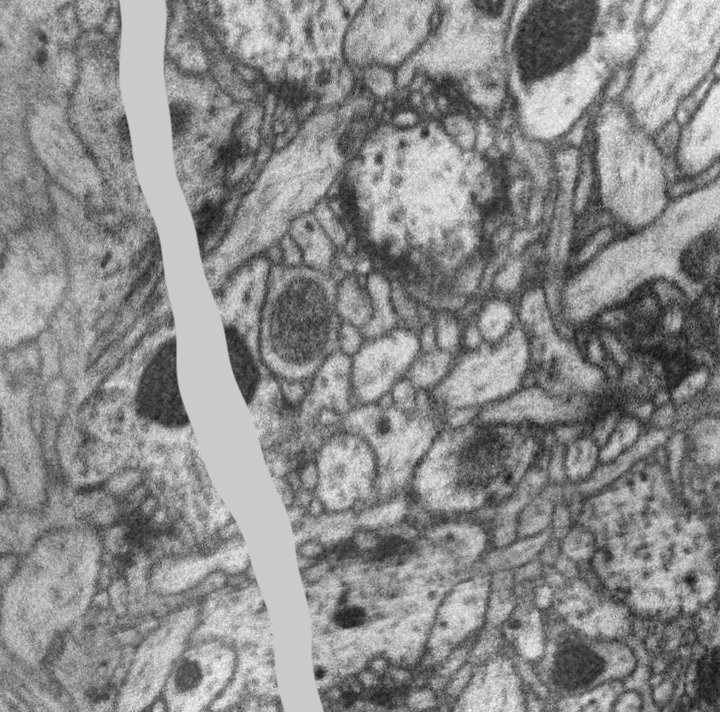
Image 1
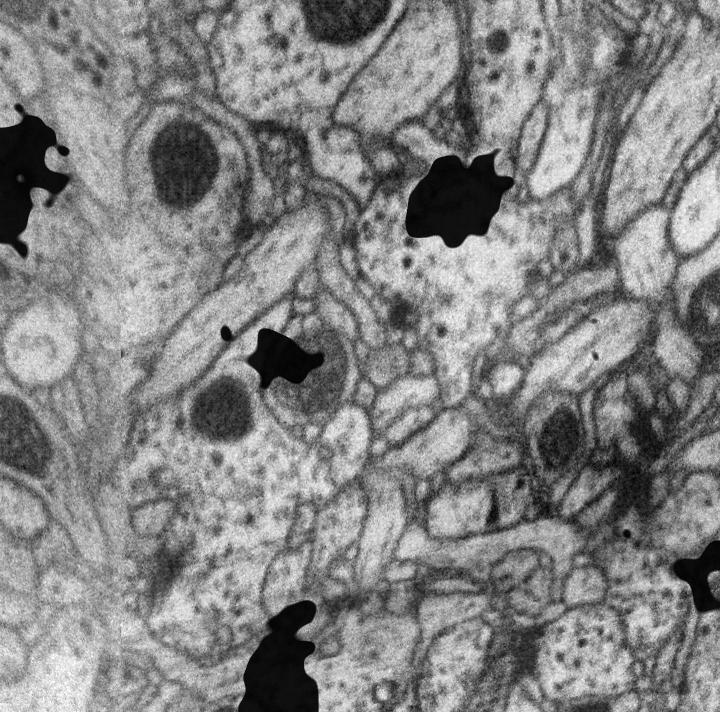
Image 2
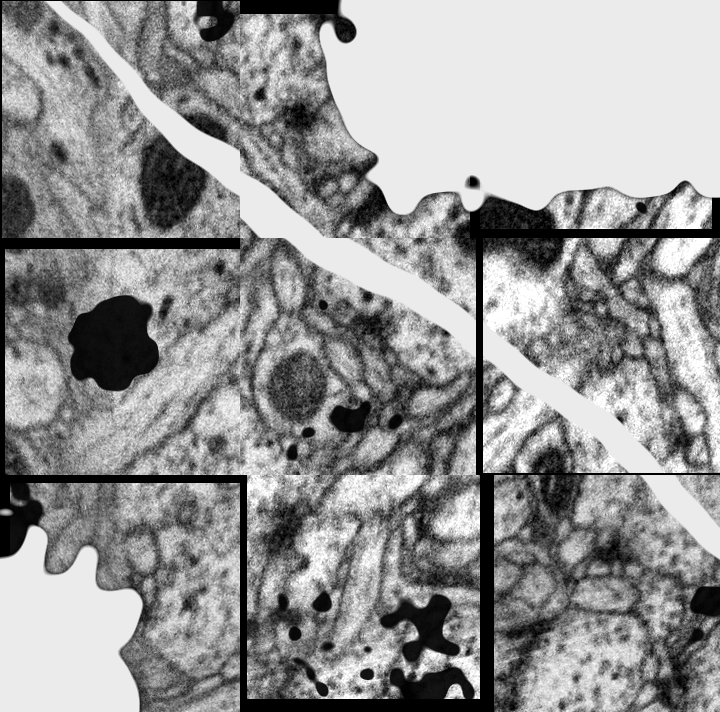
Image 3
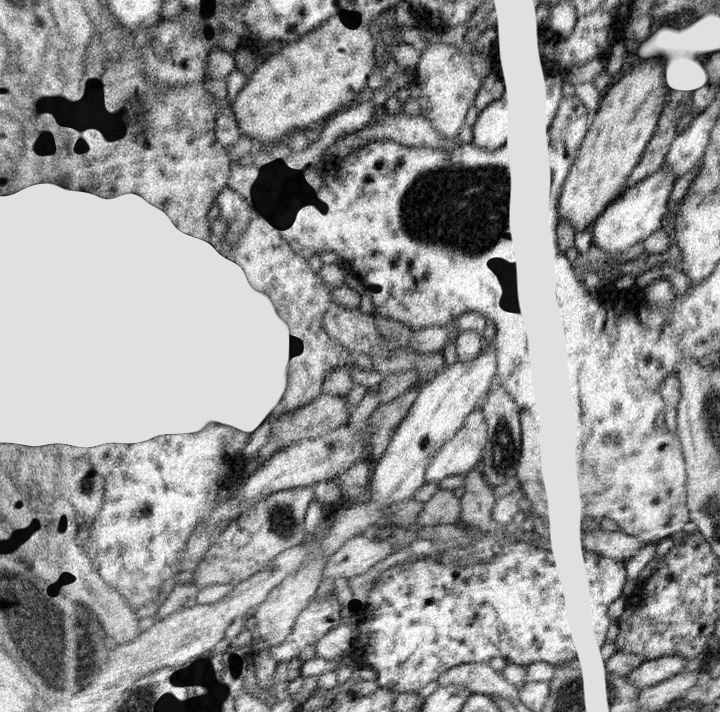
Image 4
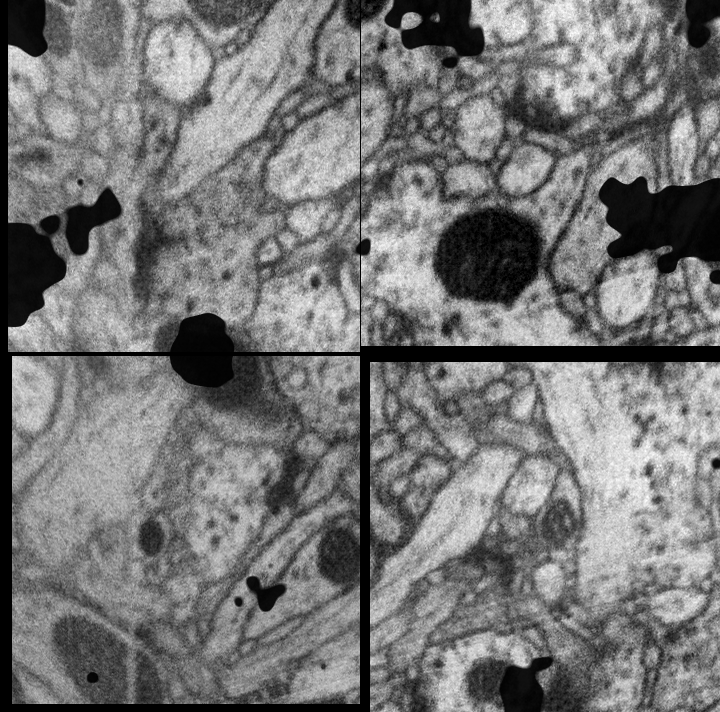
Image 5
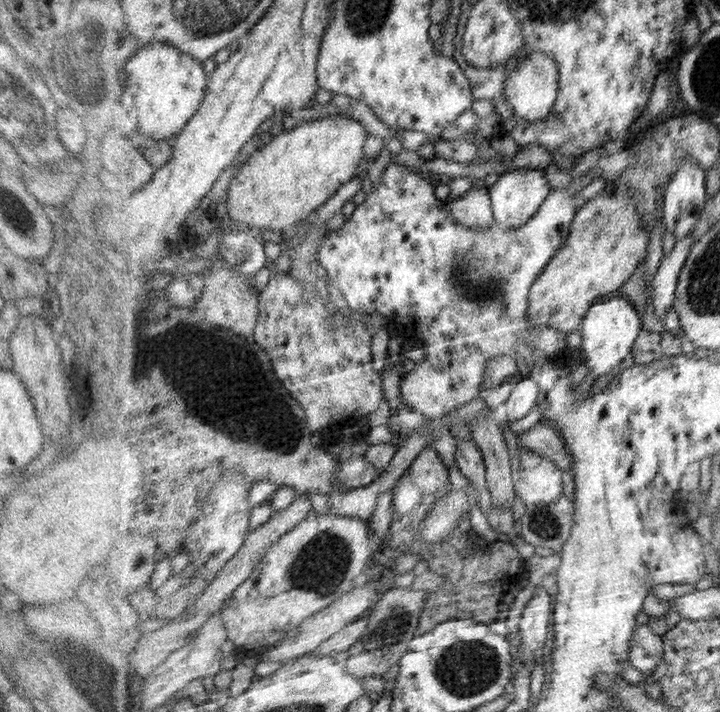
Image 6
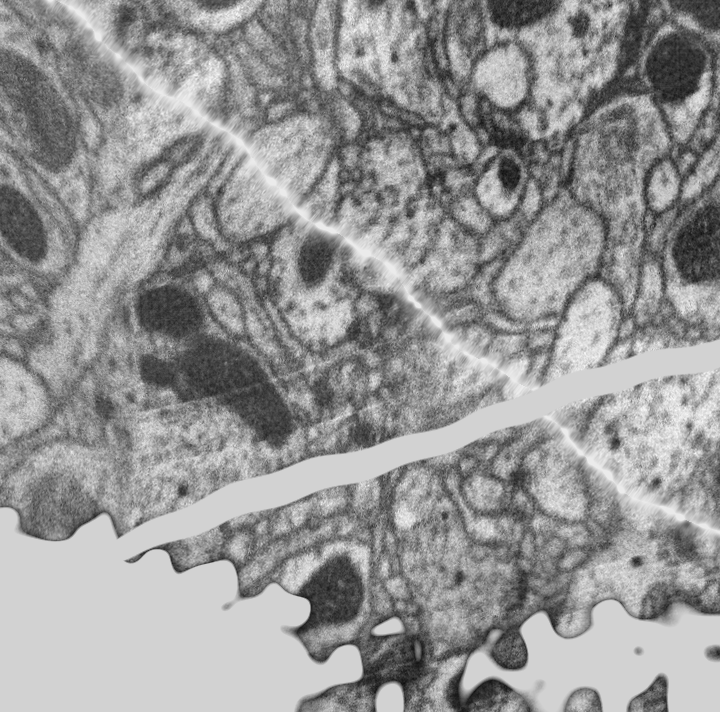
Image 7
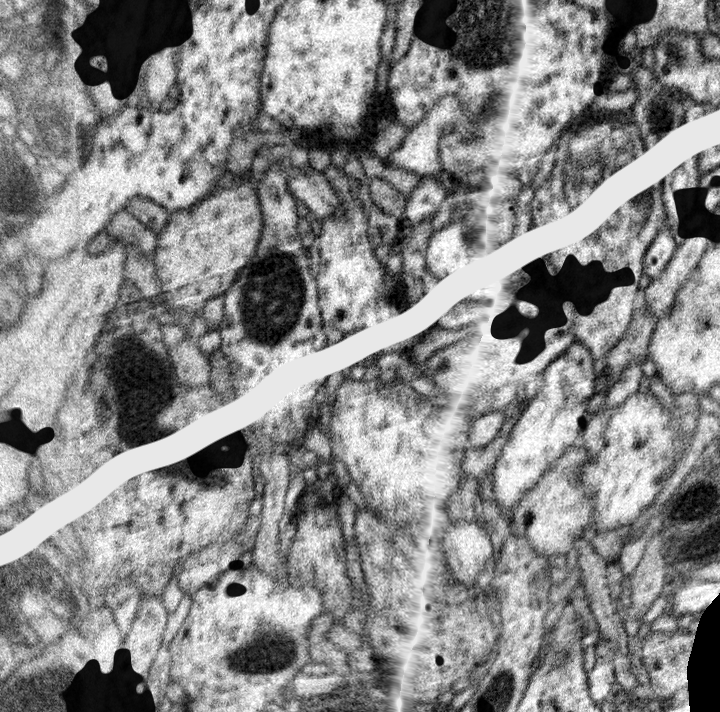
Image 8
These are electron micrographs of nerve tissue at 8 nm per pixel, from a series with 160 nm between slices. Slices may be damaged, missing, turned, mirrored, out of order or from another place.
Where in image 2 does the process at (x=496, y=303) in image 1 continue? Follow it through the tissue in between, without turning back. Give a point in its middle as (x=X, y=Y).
(x=507, y=377)

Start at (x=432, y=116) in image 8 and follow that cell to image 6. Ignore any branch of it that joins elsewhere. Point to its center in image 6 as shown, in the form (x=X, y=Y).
(x=531, y=86)

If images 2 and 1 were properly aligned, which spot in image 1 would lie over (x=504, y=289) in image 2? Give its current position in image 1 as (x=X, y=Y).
(x=488, y=243)

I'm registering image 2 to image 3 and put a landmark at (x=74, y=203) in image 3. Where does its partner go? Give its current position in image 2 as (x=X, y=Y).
(x=80, y=194)

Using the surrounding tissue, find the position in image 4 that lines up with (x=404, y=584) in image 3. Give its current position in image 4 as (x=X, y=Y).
(x=364, y=535)

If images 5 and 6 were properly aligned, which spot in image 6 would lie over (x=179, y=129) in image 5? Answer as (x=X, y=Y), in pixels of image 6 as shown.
(x=170, y=136)

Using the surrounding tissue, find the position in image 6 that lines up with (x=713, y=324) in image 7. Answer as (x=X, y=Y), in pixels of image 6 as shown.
(x=715, y=354)

